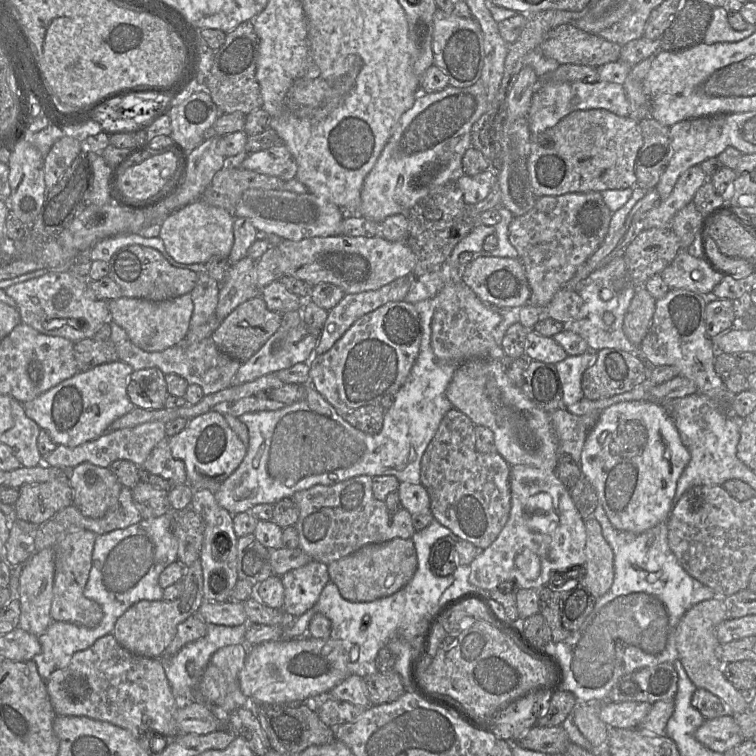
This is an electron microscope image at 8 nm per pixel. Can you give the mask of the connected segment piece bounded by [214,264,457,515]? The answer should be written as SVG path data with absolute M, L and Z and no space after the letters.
M446 264L442 270L426 273L417 279L426 286L431 295L431 298L414 304L421 325L420 349L407 380L395 394L392 406L385 411L381 431L377 434L368 434L353 427L310 382L303 384L306 386L306 395L303 399L279 410L245 413L238 417L248 428L249 442L241 464L214 492L214 497L221 507L236 515L249 511L258 504L275 504L315 485L334 485L359 475L393 475L400 482L421 483L422 455L437 432L444 415L453 408L446 396L446 389L457 365L439 359L431 347L433 298L446 283Z

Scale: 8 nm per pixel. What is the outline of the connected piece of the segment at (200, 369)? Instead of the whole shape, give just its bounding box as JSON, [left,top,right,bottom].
[117,337,241,396]

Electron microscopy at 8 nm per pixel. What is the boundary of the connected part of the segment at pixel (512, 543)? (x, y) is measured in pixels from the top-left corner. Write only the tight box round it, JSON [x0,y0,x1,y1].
[469,465,586,591]

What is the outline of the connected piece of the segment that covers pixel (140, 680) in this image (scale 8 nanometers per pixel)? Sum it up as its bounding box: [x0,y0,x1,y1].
[45,634,181,738]

